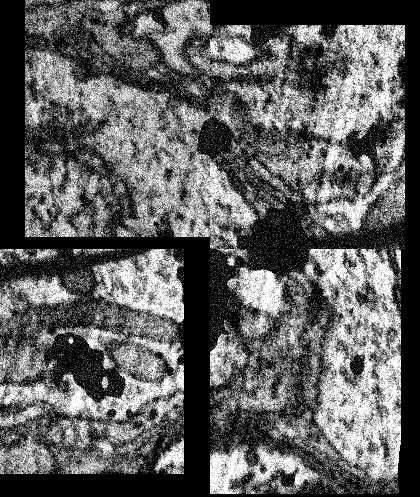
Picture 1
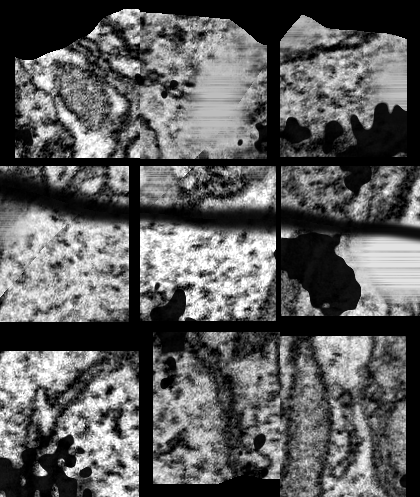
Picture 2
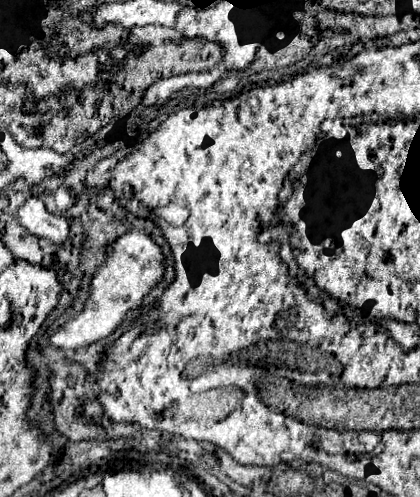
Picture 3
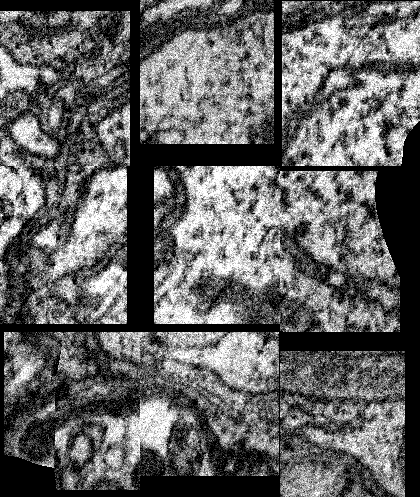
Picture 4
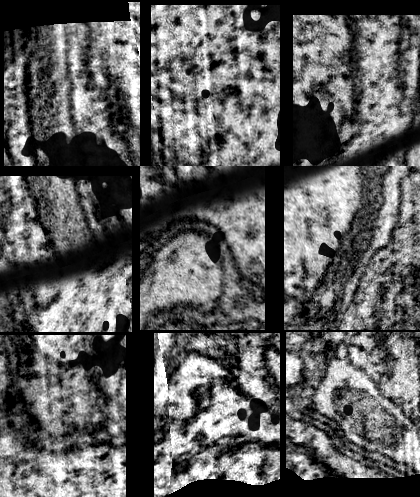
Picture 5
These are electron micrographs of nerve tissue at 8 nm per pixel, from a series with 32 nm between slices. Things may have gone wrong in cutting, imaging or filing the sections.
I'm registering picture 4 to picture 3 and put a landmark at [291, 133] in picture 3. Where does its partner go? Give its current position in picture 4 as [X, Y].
[301, 82]

